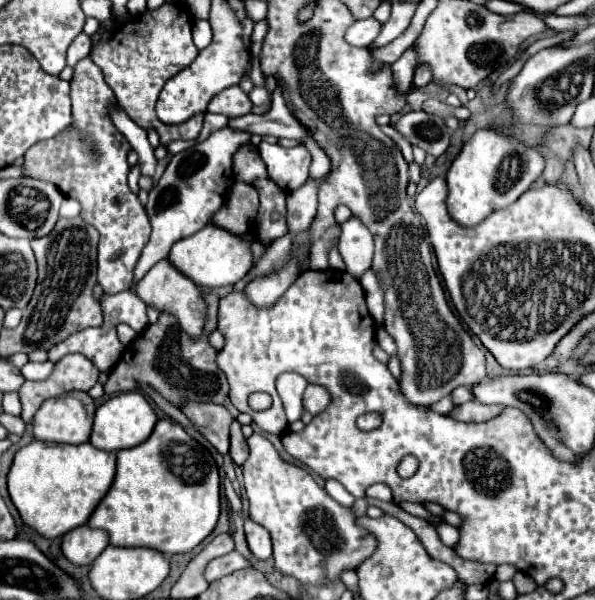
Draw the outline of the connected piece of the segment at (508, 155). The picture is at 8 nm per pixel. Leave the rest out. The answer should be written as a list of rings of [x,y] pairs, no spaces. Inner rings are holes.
[[[479,131],[463,145],[445,175],[449,189],[445,203],[451,219],[461,227],[479,225],[493,211],[515,203],[537,181],[543,165],[545,161],[535,149],[513,143],[493,131]]]

